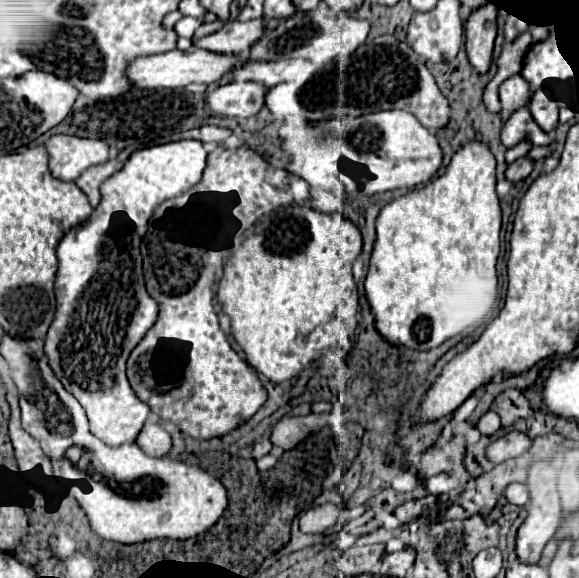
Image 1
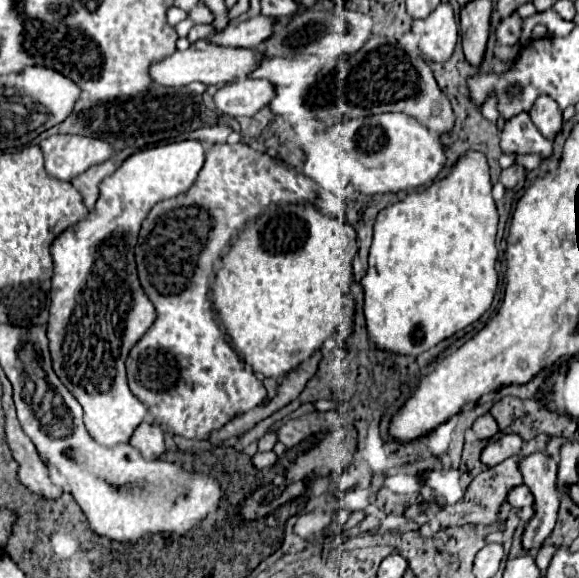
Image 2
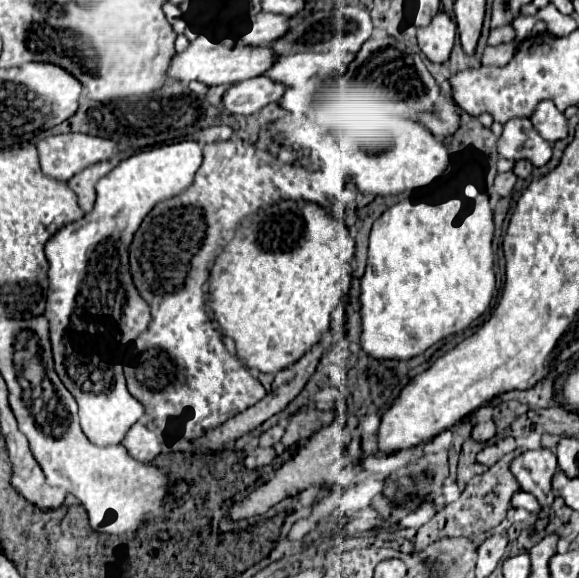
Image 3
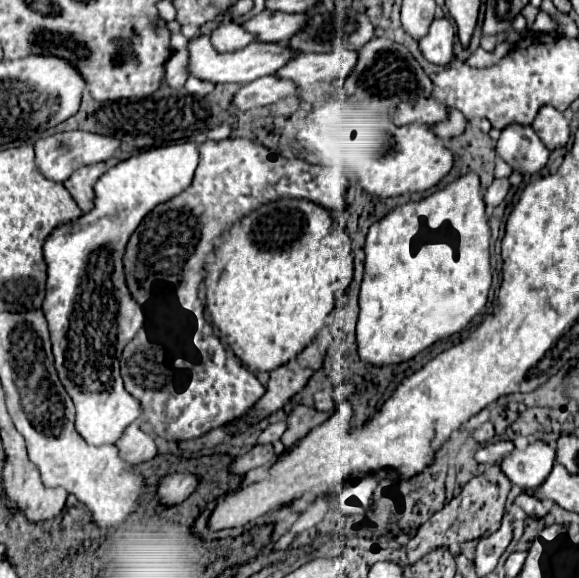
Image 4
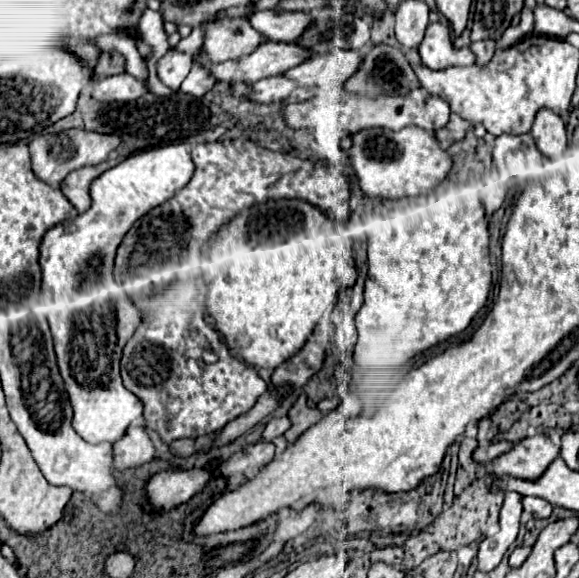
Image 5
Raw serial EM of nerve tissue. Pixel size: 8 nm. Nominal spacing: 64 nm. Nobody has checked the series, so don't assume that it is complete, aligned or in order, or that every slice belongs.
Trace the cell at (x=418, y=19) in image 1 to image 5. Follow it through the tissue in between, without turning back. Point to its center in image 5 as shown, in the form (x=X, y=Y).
(x=436, y=51)

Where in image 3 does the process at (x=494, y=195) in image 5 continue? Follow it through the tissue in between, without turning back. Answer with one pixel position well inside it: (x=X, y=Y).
(x=505, y=183)

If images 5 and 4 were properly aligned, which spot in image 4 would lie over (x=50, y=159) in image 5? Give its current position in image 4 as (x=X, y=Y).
(x=53, y=158)

